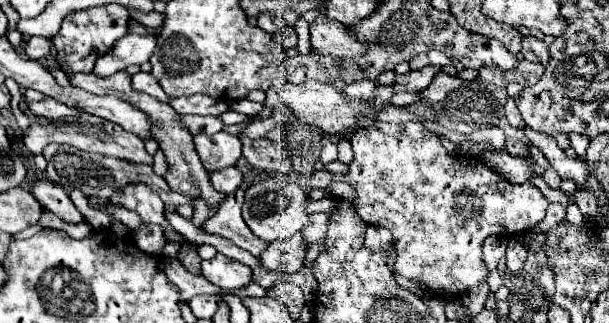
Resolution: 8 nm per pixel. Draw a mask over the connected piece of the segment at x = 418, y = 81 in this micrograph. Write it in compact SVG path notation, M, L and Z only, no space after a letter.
M428 65L420 71L410 71L406 75L396 75L396 91L416 91L416 89L426 89L426 85L436 77L436 73L442 71L440 65Z

